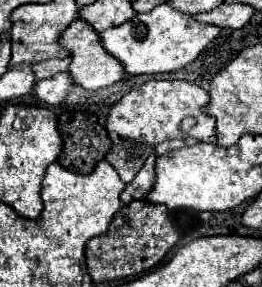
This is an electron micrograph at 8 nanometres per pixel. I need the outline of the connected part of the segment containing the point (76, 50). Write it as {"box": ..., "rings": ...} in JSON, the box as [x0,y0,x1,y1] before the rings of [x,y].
{"box":[61,18,125,90],"rings":[[[77,18],[75,22],[71,22],[71,26],[61,36],[61,44],[73,56],[73,62],[69,66],[69,74],[71,74],[75,84],[79,84],[79,86],[83,86],[87,90],[99,90],[99,88],[105,88],[105,86],[111,86],[111,84],[119,82],[125,76],[123,64],[115,56],[107,54],[107,50],[101,46],[99,34],[91,26],[87,26],[85,20]]]}

